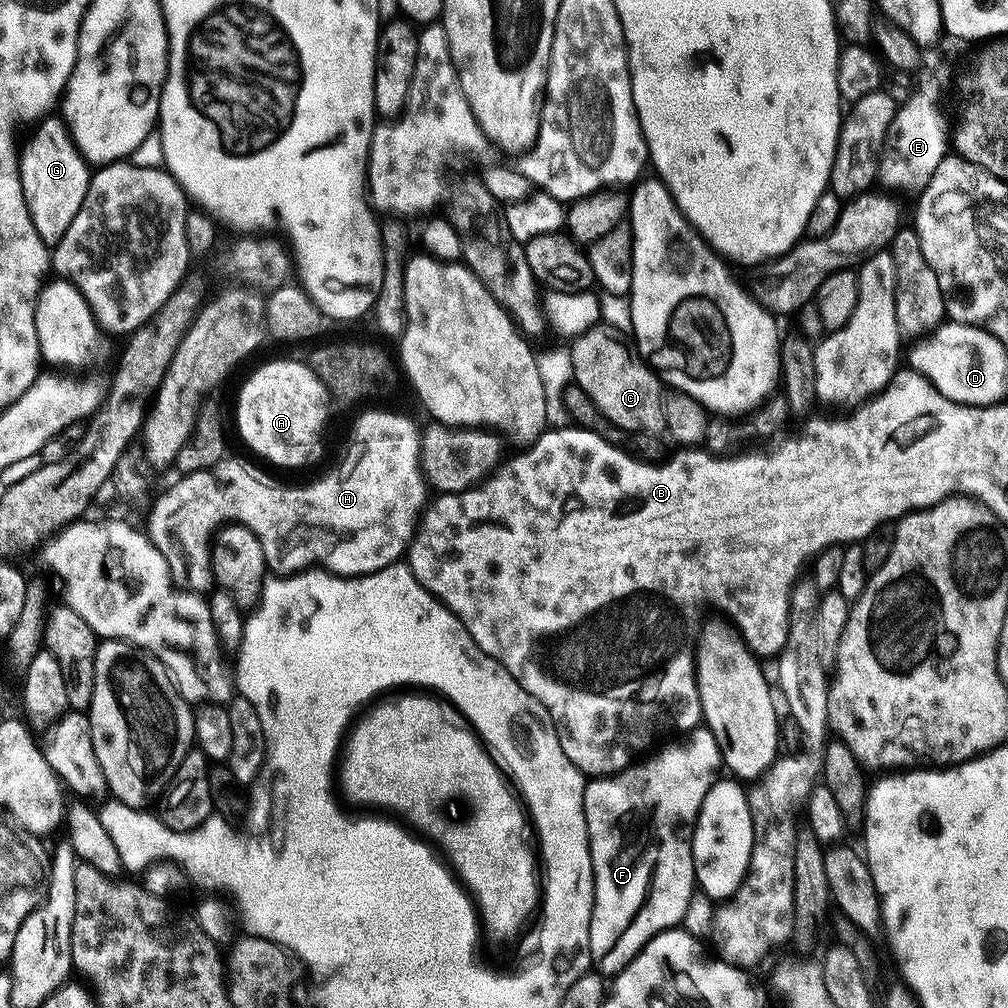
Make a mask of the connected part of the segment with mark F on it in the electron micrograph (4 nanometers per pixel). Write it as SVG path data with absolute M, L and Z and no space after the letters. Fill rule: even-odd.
M697 726L683 738L677 740L680 740L677 744L668 744L661 752L653 751L651 753L653 756L649 760L641 759L639 762L633 762L614 776L592 778L584 785L586 830L590 842L590 858L594 866L594 906L590 918L590 954L592 955L592 968L605 978L614 978L619 972L624 971L624 967L631 964L632 959L640 955L640 952L648 946L649 942L656 939L658 933L675 929L679 925L676 923L687 914L688 907L692 904L692 891L695 893L698 888L696 867L692 857L692 832L696 828L696 819L710 786L721 775L722 761L718 742L707 726Z

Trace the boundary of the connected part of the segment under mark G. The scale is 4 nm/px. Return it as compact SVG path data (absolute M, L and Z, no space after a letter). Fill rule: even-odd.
M45 118L35 125L32 141L23 145L20 153L22 194L26 198L34 230L38 230L42 242L49 246L55 246L62 234L66 234L70 222L74 222L74 214L78 214L78 206L82 206L82 198L86 198L90 179L90 165L76 148L68 125L63 119L52 119Z

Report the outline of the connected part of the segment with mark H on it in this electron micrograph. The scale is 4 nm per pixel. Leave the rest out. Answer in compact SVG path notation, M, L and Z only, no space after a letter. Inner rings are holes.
M364 412L352 424L353 444L349 446L348 453L344 456L344 461L337 466L336 472L329 476L324 476L321 480L316 480L313 484L308 484L305 488L287 488L284 484L279 484L276 480L267 480L260 472L255 472L248 464L243 464L240 460L225 458L218 461L206 472L189 472L179 477L177 484L172 484L160 497L158 495L151 501L150 511L147 513L148 528L146 535L152 541L152 545L163 554L172 569L173 577L184 576L183 587L197 594L204 594L213 587L212 578L212 542L217 532L229 524L241 524L243 528L249 528L258 538L262 546L262 554L267 571L272 574L279 574L287 578L295 573L311 569L313 565L317 569L325 572L333 572L337 578L346 576L358 576L367 578L372 572L383 572L386 566L397 563L407 553L408 545L411 544L413 536L416 534L418 521L426 507L424 492L426 493L426 481L424 473L420 470L420 437L421 429L416 429L416 424L412 420L407 420L404 416L399 416L396 412Z

